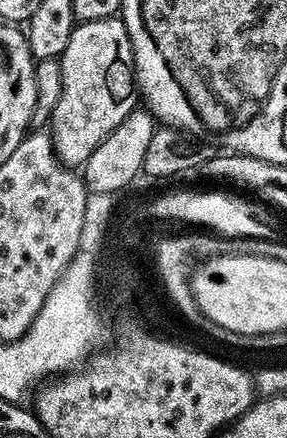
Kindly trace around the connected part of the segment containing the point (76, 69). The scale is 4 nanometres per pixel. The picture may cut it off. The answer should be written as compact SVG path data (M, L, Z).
M120 18L101 20L91 24L79 23L72 34L72 42L68 42L68 50L60 58L62 66L63 93L60 94L59 105L56 106L53 120L48 128L54 137L54 149L61 164L71 170L85 169L88 158L100 150L100 146L136 110L136 81L134 79L134 55L132 40L128 38L128 30Z

